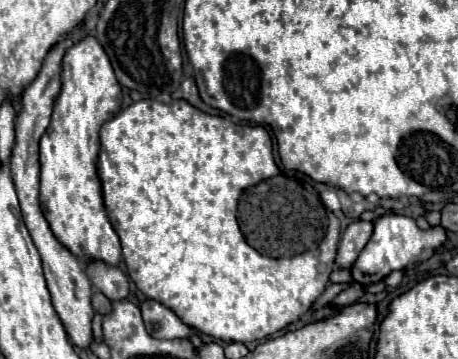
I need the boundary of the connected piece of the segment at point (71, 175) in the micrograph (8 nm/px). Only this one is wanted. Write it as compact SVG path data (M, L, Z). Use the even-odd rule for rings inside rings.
M87 35L81 41L73 43L63 59L61 59L61 91L53 103L51 123L41 137L41 209L47 217L55 237L77 257L89 259L103 259L109 265L117 265L121 259L121 243L119 237L109 221L107 207L103 203L103 189L101 179L97 173L97 159L99 159L99 125L113 119L121 109L121 85L113 73L111 61L103 51L101 43Z

